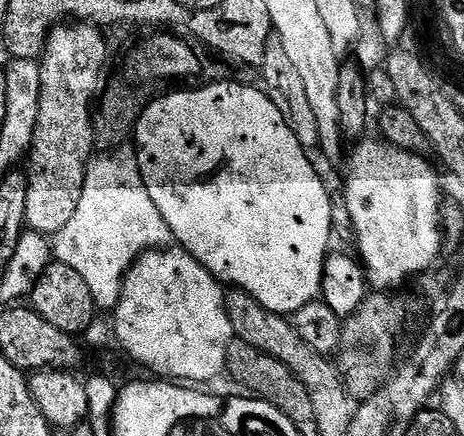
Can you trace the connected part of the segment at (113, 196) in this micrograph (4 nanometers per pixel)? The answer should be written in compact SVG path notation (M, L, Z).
M119 148L98 157L86 166L80 204L72 220L53 239L52 254L88 284L88 292L92 292L99 311L113 312L120 300L122 279L132 263L148 250L169 247L174 242L174 234L164 216L160 216L160 208L152 204L152 196L148 196L137 153L130 148Z

